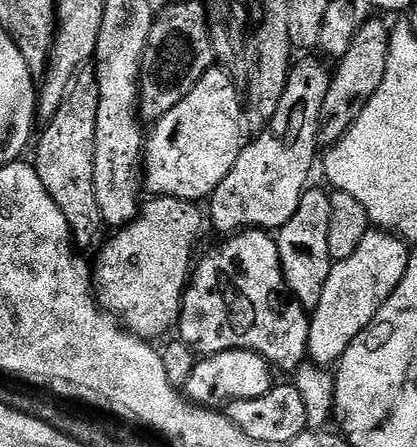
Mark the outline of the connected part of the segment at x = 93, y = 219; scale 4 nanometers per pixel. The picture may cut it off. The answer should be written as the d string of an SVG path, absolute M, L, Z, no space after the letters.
M83 68L75 75L59 110L45 123L46 131L38 142L32 165L38 171L40 180L56 200L60 212L70 225L71 235L86 234L90 242L104 230L100 204L96 200L94 187L94 141L96 140L96 108L100 108L100 84L98 71Z

